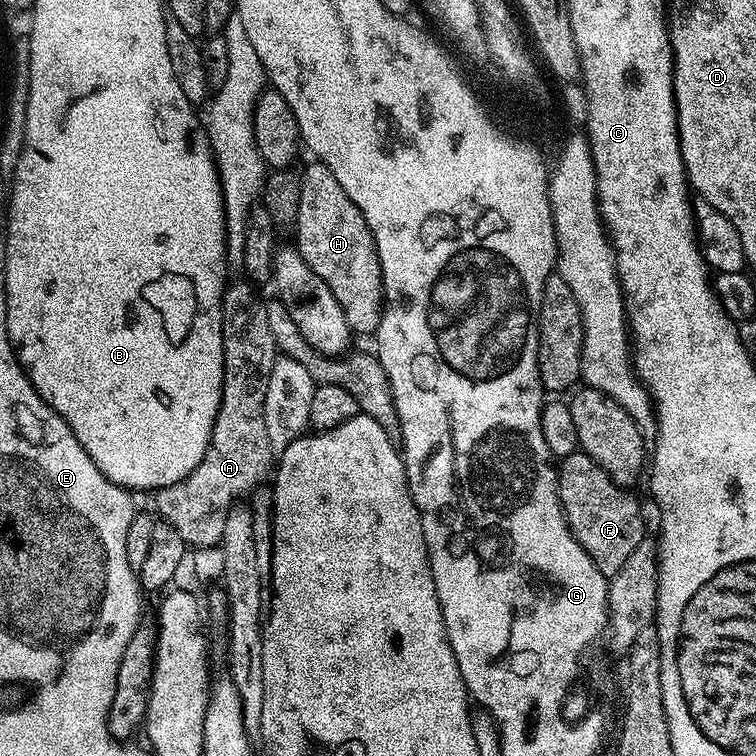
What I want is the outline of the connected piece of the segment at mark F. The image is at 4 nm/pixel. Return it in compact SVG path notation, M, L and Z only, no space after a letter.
M579 450L563 457L556 468L556 489L566 522L574 538L590 554L594 566L603 576L611 578L622 570L626 558L646 539L644 512L633 493L619 488L593 460Z

